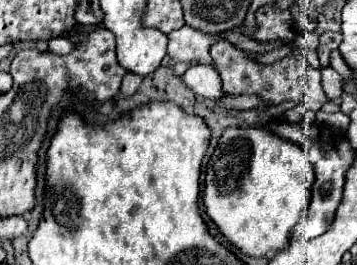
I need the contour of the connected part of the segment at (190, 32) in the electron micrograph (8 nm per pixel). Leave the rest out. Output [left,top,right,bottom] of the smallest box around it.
[168,25,218,67]

